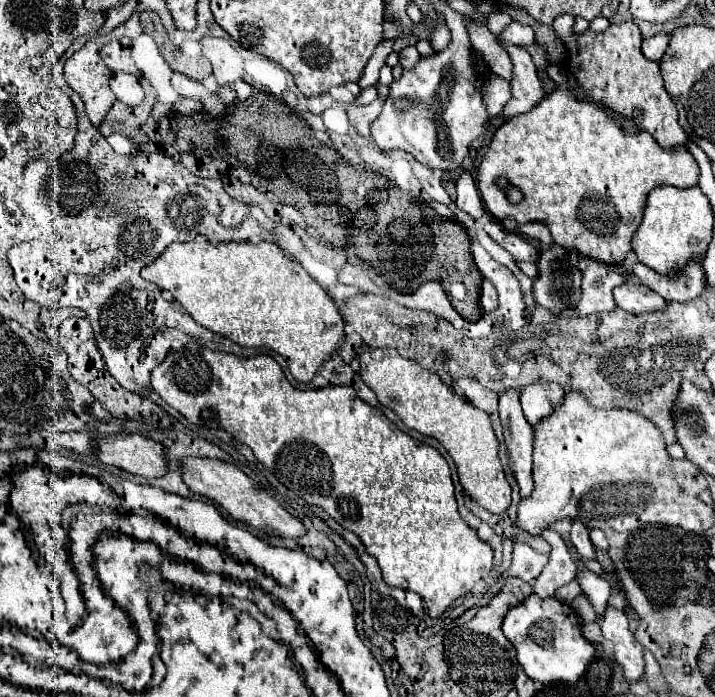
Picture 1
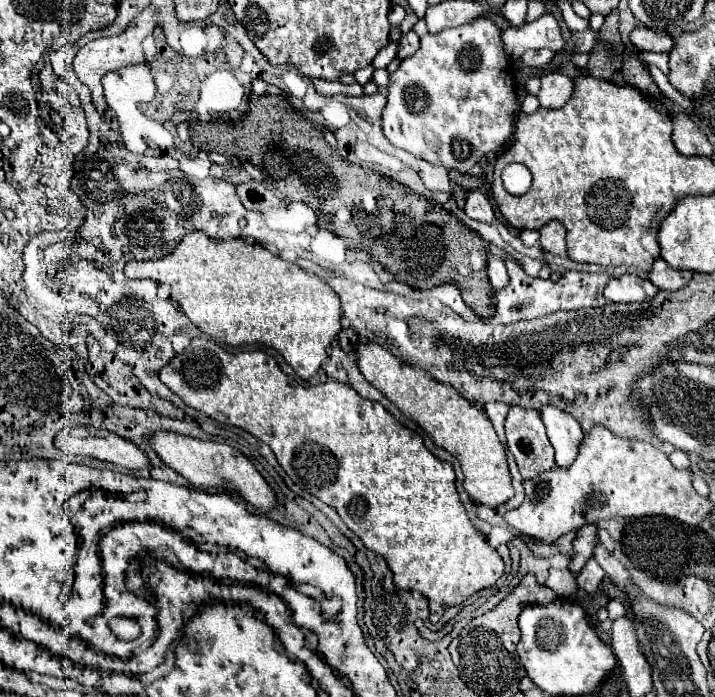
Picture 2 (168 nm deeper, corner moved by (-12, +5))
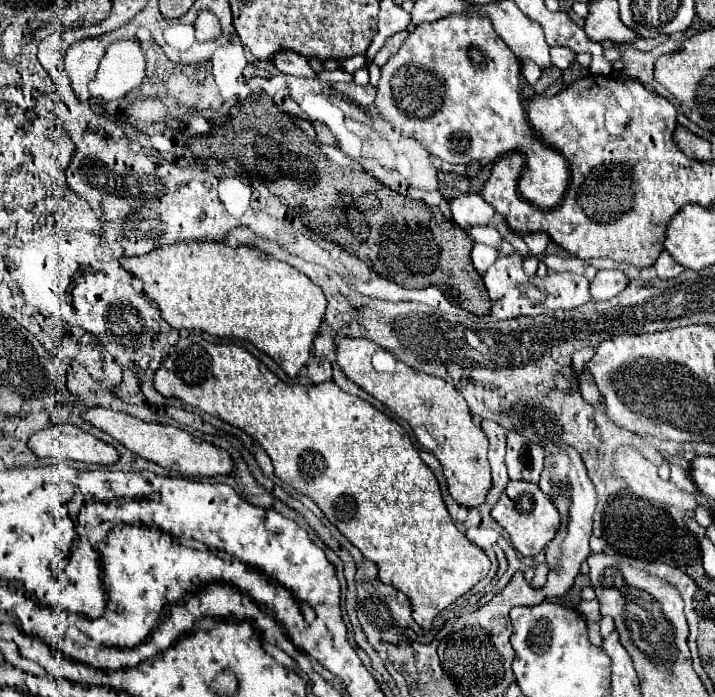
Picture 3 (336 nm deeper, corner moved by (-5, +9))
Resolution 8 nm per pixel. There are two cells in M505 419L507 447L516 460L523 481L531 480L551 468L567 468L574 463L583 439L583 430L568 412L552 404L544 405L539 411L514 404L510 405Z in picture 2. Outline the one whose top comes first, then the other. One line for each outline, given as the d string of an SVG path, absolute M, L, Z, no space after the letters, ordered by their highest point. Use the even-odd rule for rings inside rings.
M516 404L510 405L505 419L507 447L516 460L523 481L531 480L540 473L555 467L555 451L538 410L519 407Z
M546 404L539 410L547 436L555 451L555 467L571 466L579 452L583 430L574 416L561 408Z

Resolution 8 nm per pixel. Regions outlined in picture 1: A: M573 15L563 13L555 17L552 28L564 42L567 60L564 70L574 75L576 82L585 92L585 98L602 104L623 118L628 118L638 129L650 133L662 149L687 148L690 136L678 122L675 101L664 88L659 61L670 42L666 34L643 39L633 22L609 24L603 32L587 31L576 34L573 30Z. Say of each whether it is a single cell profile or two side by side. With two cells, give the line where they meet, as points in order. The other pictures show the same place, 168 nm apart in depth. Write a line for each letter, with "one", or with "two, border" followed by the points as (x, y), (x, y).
A: two, border (643, 39), (640, 51), (648, 59), (658, 62)

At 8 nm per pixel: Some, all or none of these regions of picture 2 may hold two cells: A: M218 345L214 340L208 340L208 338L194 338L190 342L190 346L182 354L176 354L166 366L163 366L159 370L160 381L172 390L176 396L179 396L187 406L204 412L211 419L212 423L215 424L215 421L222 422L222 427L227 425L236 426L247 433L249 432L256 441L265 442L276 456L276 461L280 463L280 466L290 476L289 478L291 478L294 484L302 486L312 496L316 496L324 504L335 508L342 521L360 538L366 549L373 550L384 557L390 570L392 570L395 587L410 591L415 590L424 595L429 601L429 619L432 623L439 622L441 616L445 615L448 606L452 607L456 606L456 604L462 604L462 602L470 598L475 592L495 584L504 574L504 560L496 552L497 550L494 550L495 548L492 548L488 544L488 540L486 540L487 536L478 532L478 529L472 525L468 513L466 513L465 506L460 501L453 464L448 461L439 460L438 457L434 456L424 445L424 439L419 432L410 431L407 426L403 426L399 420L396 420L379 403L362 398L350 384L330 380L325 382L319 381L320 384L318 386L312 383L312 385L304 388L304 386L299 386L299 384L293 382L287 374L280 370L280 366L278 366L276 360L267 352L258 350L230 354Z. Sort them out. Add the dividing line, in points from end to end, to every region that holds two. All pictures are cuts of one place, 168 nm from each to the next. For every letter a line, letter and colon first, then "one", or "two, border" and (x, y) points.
A: one

